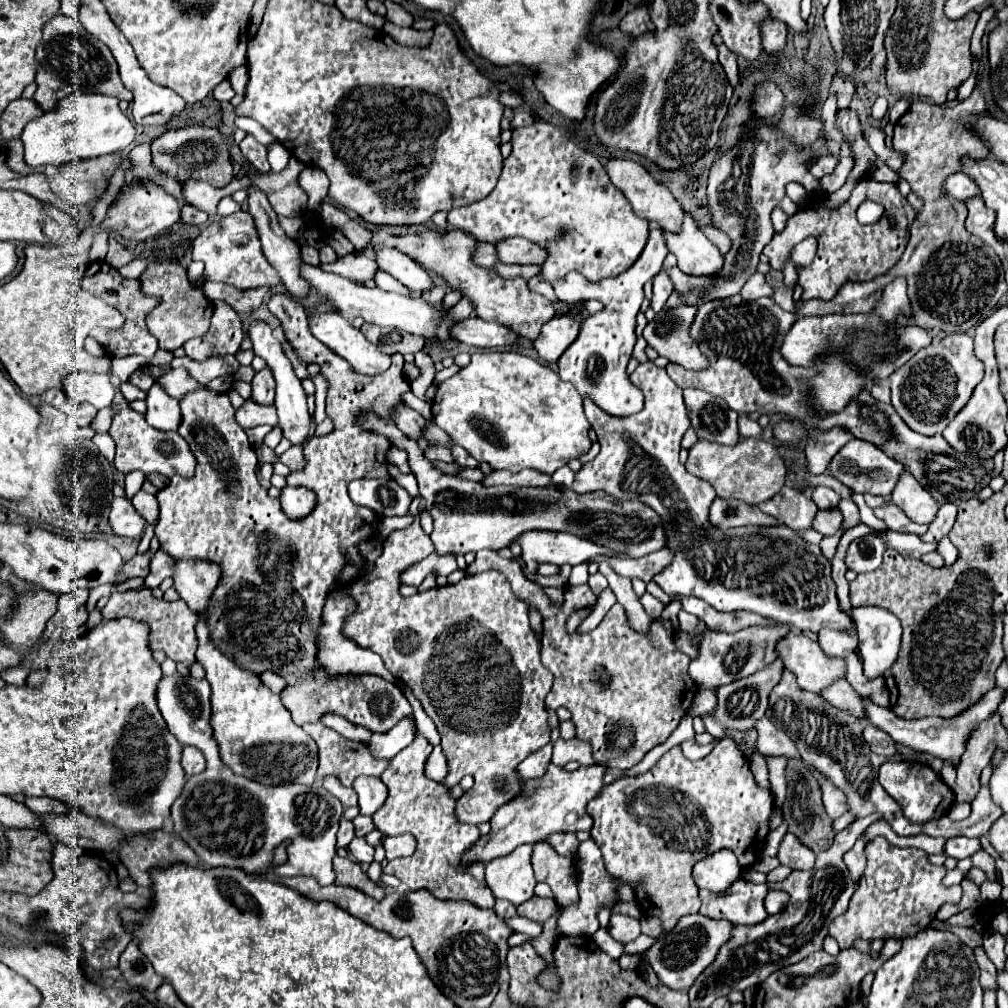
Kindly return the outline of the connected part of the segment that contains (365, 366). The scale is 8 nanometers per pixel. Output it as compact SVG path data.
M317 312L313 316L309 316L309 328L313 332L313 336L317 340L321 340L325 346L329 346L335 354L339 354L341 358L345 358L351 368L359 374L369 374L369 376L375 376L375 374L381 374L385 372L389 366L391 366L391 356L381 352L375 344L371 344L361 330L353 328L349 320L345 320L339 312Z

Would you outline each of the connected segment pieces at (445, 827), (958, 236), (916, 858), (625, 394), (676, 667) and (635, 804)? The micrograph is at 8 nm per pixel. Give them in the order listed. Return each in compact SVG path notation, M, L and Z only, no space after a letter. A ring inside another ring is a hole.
M416 730L412 745L401 750L389 760L381 780L389 788L385 804L373 814L373 822L385 836L411 832L417 838L417 850L409 858L389 861L383 868L385 874L397 876L407 890L429 890L439 900L467 900L477 908L493 908L495 896L485 882L485 866L461 866L461 854L479 838L476 825L461 824L455 816L457 798L449 794L449 786L429 780L425 776L425 762L433 746Z
M975 86L973 94L961 104L947 102L939 106L931 100L915 100L911 104L909 112L903 114L895 124L893 146L895 150L907 154L907 162L901 168L899 176L911 184L911 190L919 198L923 198L925 204L911 226L911 238L901 260L895 264L895 268L891 268L891 272L885 272L875 280L843 284L833 300L799 302L799 316L871 312L881 300L883 288L897 276L903 276L907 280L907 294L913 308L913 316L907 316L907 320L913 318L915 326L921 326L925 330L939 328L947 334L967 332L995 310L995 306L1007 292L1001 260L991 246L965 230L965 202L947 196L943 188L943 180L947 180L947 176L961 172L959 164L963 156L971 156L973 160L983 160L989 156L989 148L981 144L979 136L975 136L969 126L957 122L959 118L979 116L991 116L989 104L981 96L979 86Z
M877 836L875 840L867 842L865 847L865 856L867 856L867 866L865 866L865 874L861 878L861 882L857 884L857 890L849 902L849 908L843 916L835 918L829 926L829 936L837 940L839 948L851 948L853 942L857 938L861 940L887 940L887 938L907 938L907 936L915 936L917 932L925 930L933 920L937 910L947 904L953 902L957 904L961 900L961 886L943 886L943 876L947 874L945 866L935 866L929 862L929 856L925 850L919 848L897 848L893 844L889 844L883 836Z
M651 222L649 240L643 254L627 272L623 272L623 276L607 278L593 284L579 272L569 272L565 278L551 283L557 289L557 294L562 294L562 302L573 305L587 300L586 298L597 298L605 304L603 312L583 320L579 338L559 358L559 376L561 380L571 382L583 394L583 398L591 398L603 412L611 416L631 416L643 410L643 392L635 384L631 384L627 362L635 346L635 316L643 302L643 284L661 270L667 254L669 250L663 240L663 228ZM579 292L583 292L583 296L580 297Z
M495 550L477 552L477 558L465 572L477 574L481 570L503 572L515 596L525 600L529 606L537 606L543 616L543 636L541 636L541 660L553 672L555 682L545 698L547 709L566 708L571 712L571 720L577 728L577 738L589 740L593 746L593 758L597 764L627 770L643 760L643 756L657 744L663 744L673 730L679 726L681 718L687 714L697 686L687 672L689 656L677 650L673 642L673 632L669 632L659 620L651 622L651 632L643 636L627 624L627 614L621 604L605 614L601 624L589 632L569 634L565 628L567 618L597 602L587 583L569 586L563 590L563 602L555 604L535 582L523 578L520 564L501 558ZM599 674L607 674L607 684L599 684Z
M723 738L723 740L713 748L713 752L711 752L709 756L701 758L701 760L687 760L687 758L683 756L683 752L681 752L681 746L671 748L667 754L661 756L661 760L659 760L649 772L639 774L639 776L623 776L623 778L611 782L609 786L605 786L603 792L601 792L595 800L591 800L591 802L587 804L587 812L589 812L589 816L595 820L595 824L593 824L593 828L591 828L591 838L593 838L595 844L601 848L601 854L603 854L607 872L609 872L611 876L617 876L617 878L627 880L627 882L641 880L641 884L639 884L639 888L637 888L637 892L635 892L637 902L643 904L643 900L645 900L645 914L647 914L647 916L659 916L659 918L663 920L665 930L669 932L671 928L675 928L675 922L679 922L679 918L683 918L683 916L687 916L687 914L697 914L699 908L701 908L699 888L697 888L697 884L695 884L695 880L693 880L693 876L691 876L691 868L693 868L699 860L703 860L703 858L707 858L707 856L711 856L711 854L715 854L715 852L719 852L719 850L723 850L723 848L731 850L731 852L739 858L741 868L749 868L749 866L753 866L753 864L759 860L759 854L761 854L761 850L759 850L759 844L761 844L761 840L759 840L759 830L769 830L769 820L771 820L771 814L773 814L773 796L771 796L769 790L757 786L757 782L755 782L755 778L753 778L753 772L751 772L751 768L749 768L749 760L745 758L745 754L739 752L737 744L735 744L731 738Z

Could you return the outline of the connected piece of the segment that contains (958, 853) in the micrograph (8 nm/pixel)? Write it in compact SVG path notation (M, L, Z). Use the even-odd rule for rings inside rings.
M955 836L945 842L945 854L953 856L957 860L969 858L979 850L979 840L977 838L967 838L967 836Z

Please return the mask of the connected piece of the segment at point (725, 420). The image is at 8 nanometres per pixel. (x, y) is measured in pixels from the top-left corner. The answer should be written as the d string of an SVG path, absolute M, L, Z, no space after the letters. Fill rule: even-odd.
M695 388L683 390L683 396L691 416L691 426L699 440L717 442L723 446L733 446L739 442L737 412L731 410L723 398Z

